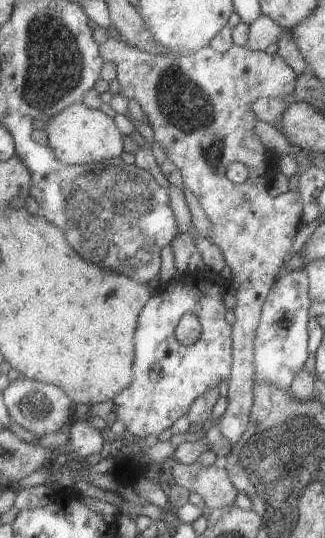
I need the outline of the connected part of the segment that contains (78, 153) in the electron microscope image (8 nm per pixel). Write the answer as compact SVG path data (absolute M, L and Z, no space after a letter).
M73 103L53 117L49 117L46 122L43 131L47 135L47 146L51 147L51 152L55 155L55 158L64 165L82 166L101 162L103 159L119 159L124 151L123 146L127 139L124 135L121 135L113 119L101 113L99 109L90 109L82 103Z

